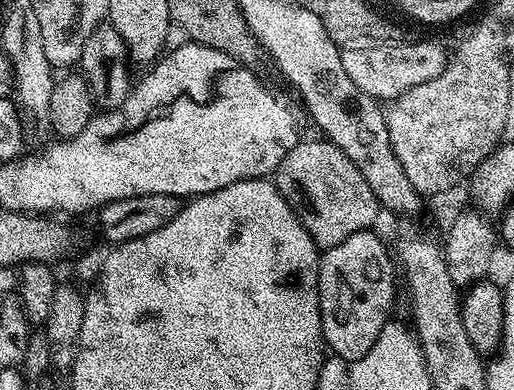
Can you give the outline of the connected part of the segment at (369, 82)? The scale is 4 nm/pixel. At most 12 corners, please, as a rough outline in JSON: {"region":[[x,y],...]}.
{"region":[[435,41],[341,48],[347,78],[378,102],[431,82]]}

